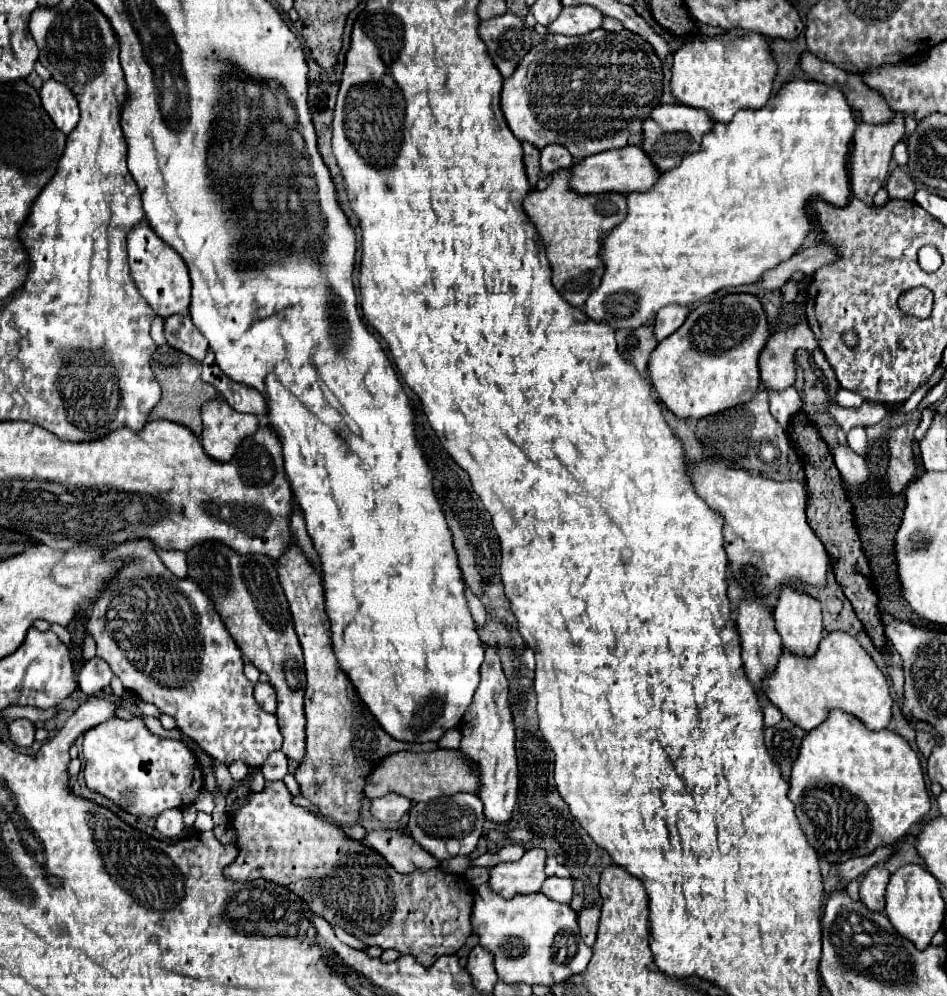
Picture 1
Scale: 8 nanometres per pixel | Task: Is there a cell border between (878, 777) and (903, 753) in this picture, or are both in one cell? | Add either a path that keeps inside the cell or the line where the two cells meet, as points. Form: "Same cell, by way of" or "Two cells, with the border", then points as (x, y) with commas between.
Same cell, by way of (897, 766)

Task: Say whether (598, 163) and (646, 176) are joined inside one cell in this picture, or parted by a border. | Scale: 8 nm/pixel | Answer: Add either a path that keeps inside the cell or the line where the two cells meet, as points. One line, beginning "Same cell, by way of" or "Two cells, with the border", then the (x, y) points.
Same cell, by way of (622, 173)

